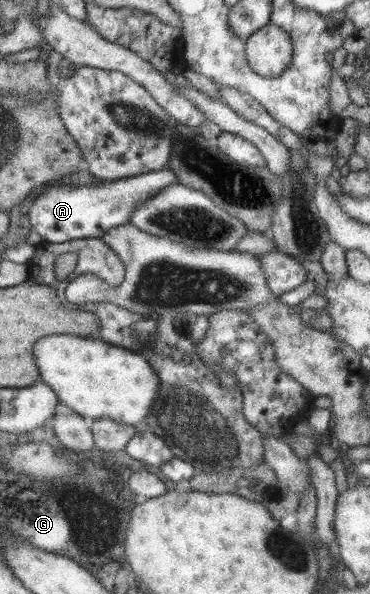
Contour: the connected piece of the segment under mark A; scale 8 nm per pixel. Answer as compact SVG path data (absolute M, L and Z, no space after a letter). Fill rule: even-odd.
M165 168L146 174L116 179L115 181L98 181L91 186L74 186L67 184L55 186L39 194L28 211L31 230L39 234L42 241L61 243L81 238L101 238L108 228L128 222L131 211L135 210L145 198L153 196L157 190L173 184L175 175Z

